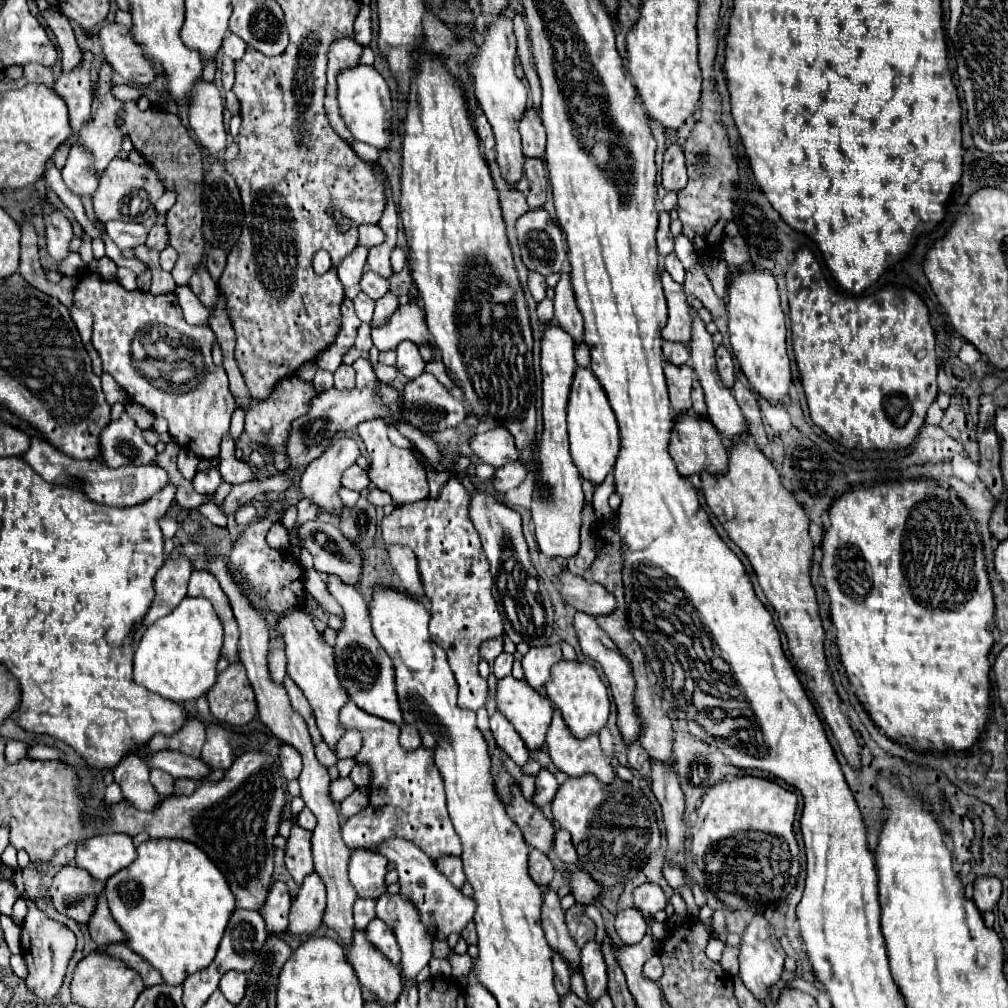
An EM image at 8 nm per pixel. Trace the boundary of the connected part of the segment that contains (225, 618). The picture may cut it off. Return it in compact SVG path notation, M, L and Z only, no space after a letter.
M193 571L187 595L191 595L191 597L203 595L203 597L207 597L213 603L213 607L215 607L221 623L223 623L223 629L225 629L225 643L223 643L223 651L221 653L229 659L229 663L239 661L237 659L239 631L237 631L237 623L235 623L231 605L227 601L227 595L219 587L219 581L209 571Z

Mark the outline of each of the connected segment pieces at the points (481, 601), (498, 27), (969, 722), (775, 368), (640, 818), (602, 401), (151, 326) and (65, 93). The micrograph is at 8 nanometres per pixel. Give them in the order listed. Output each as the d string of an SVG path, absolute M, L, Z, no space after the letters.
M451 477L449 483L441 489L439 499L423 499L411 505L401 505L401 507L395 507L391 515L385 515L381 521L381 535L387 545L399 543L413 549L419 563L419 575L421 575L425 597L429 597L431 601L431 621L429 621L431 637L445 651L449 667L457 679L459 707L477 711L487 701L487 681L481 679L477 673L477 665L481 661L479 645L487 639L503 635L503 617L499 615L495 599L491 595L493 577L489 573L489 561L471 525L471 519L467 517L467 489L457 477Z
M499 15L493 27L487 31L483 47L477 49L477 55L471 59L471 73L475 81L475 95L477 101L489 119L495 139L497 139L497 165L501 169L501 177L505 183L515 189L519 179L523 177L523 161L525 155L521 151L521 135L519 123L527 111L527 89L523 81L515 75L515 35L513 23L505 15Z
M915 479L915 481L897 481L897 483L879 483L873 487L861 487L851 489L839 501L835 501L833 509L829 511L829 527L825 529L823 539L823 577L825 577L825 589L831 599L831 621L837 629L837 647L841 655L841 663L847 671L847 677L851 685L857 691L857 697L865 711L871 715L875 725L885 731L885 735L891 741L897 741L901 745L907 745L915 751L969 751L979 735L985 731L989 721L989 697L991 697L991 659L989 653L995 645L995 623L993 623L993 591L989 583L989 575L985 569L983 559L983 543L977 533L975 521L969 515L969 511L961 505L961 501L955 497L955 501L947 499L943 491L933 487L927 479Z
M769 271L735 273L729 285L727 313L731 353L737 359L743 375L747 377L751 391L767 401L781 401L789 395L789 385L793 377L785 345L785 315L779 303L775 277Z
M595 775L569 777L559 787L551 809L555 825L571 833L579 863L603 887L637 877L643 861L661 845L659 825L649 799L621 779L615 779L613 785L603 785Z
M577 369L575 381L571 387L569 407L567 407L567 423L569 423L569 443L571 443L571 459L583 479L587 479L593 487L599 487L605 477L611 473L617 453L619 453L619 427L617 419L611 411L607 395L599 381L595 381L589 369Z
M85 269L85 271L81 273L81 277L79 277L79 283L77 283L75 293L73 293L73 303L75 303L77 307L89 309L89 311L93 313L93 339L91 339L91 341L93 341L93 347L95 347L95 351L99 353L99 357L101 357L101 361L103 361L101 367L103 367L105 373L113 375L113 379L127 391L129 399L131 399L133 403L143 405L143 407L145 407L147 411L151 411L155 417L167 419L167 423L169 423L169 433L173 435L173 439L175 439L181 447L191 449L191 451L193 451L197 457L201 457L201 459L217 457L217 455L219 455L221 437L223 437L225 433L229 433L229 421L231 421L231 415L233 415L233 411L235 411L235 401L233 401L233 397L231 397L231 391L227 389L225 369L223 369L221 365L215 365L213 359L211 359L211 349L213 349L213 343L215 343L215 335L211 333L209 325L189 325L189 323L185 321L185 317L183 317L183 311L181 311L181 307L179 307L179 301L177 301L177 295L175 295L175 293L153 295L153 293L149 293L149 291L139 291L139 289L127 291L127 289L123 289L117 281L103 279L99 273L89 271L89 269Z
M81 47L81 63L77 67L73 67L71 71L59 71L59 77L55 79L53 89L65 99L67 107L69 107L69 119L71 119L71 129L77 135L79 129L83 127L83 123L89 119L91 115L91 77L89 77L89 69L91 69L91 61L93 61L93 53L85 47Z

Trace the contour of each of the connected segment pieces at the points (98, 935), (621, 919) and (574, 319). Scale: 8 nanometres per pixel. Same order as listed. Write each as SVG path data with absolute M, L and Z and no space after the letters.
M101 895L99 901L97 901L97 909L95 909L95 913L93 913L91 921L89 921L89 933L91 933L91 939L99 947L127 941L127 935L123 933L123 929L115 923L115 919L109 913L105 895Z
M623 909L615 917L615 929L627 945L635 945L647 931L647 921L639 909Z
M561 273L561 281L555 287L555 323L571 335L575 345L583 343L583 317L575 305L571 279L567 273Z

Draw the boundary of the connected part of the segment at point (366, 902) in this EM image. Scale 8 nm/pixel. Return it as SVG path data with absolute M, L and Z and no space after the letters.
M357 899L355 901L355 927L365 929L369 921L375 919L375 901L373 899Z

